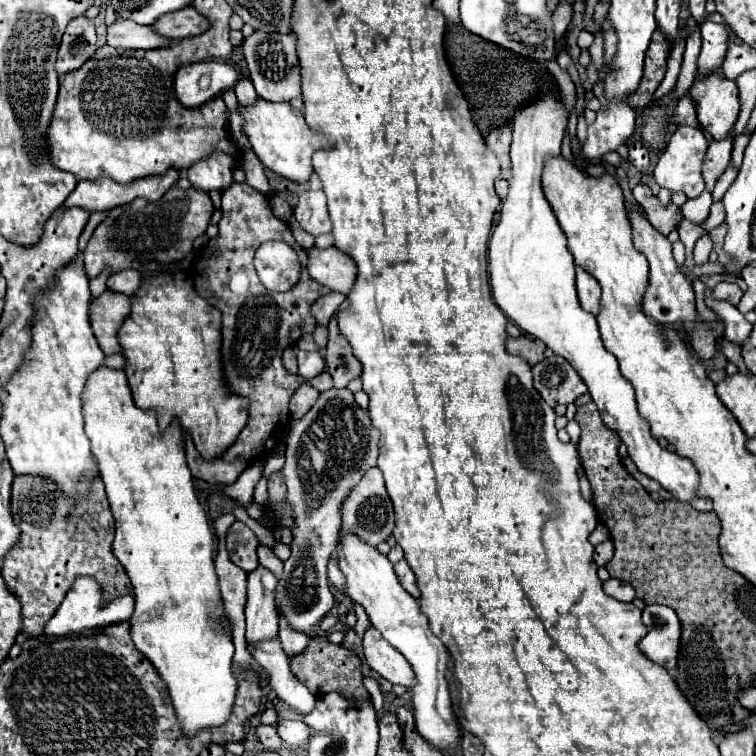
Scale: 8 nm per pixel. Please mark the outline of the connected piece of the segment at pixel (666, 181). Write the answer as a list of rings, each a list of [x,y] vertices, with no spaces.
[[[678,127],[674,135],[670,137],[668,147],[664,149],[656,169],[654,169],[654,181],[660,187],[668,187],[674,191],[684,191],[688,197],[698,197],[704,189],[704,179],[702,179],[702,159],[708,149],[708,143],[702,135],[700,129],[696,127]]]

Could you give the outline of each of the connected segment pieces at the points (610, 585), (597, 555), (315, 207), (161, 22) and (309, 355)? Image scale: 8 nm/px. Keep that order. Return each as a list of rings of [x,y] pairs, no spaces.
[[[608,579],[604,583],[604,593],[618,599],[618,601],[632,601],[636,595],[634,595],[634,589],[630,583],[624,583],[620,579]]]
[[[610,539],[595,547],[593,559],[596,565],[606,565],[614,555],[614,545]]]
[[[304,191],[294,207],[294,217],[300,223],[300,227],[314,237],[330,233],[332,229],[324,191]]]
[[[184,7],[182,11],[162,15],[154,23],[156,33],[170,37],[170,39],[184,39],[190,35],[202,35],[208,27],[210,27],[210,21],[206,17],[202,17],[194,7]]]
[[[300,351],[298,353],[298,373],[304,379],[312,379],[318,373],[322,373],[326,367],[324,357],[318,351]]]

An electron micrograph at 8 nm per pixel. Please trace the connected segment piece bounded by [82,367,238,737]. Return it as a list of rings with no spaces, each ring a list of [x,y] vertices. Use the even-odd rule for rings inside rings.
[[[108,367],[96,369],[88,377],[82,403],[86,435],[92,443],[100,477],[106,485],[110,509],[116,519],[112,549],[134,587],[136,609],[130,619],[132,641],[162,677],[184,737],[192,737],[204,727],[220,727],[230,721],[232,705],[238,693],[238,681],[232,671],[234,643],[222,627],[222,617],[214,615],[214,611],[222,607],[222,595],[212,557],[212,529],[202,505],[196,499],[194,481],[186,465],[182,427],[178,421],[172,421],[166,431],[162,431],[158,425],[158,413],[150,409],[142,411],[134,405],[124,371]]]

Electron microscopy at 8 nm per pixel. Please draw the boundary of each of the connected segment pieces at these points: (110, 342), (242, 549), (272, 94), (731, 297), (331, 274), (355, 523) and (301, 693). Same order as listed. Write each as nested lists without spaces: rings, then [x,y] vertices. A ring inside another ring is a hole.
[[[106,289],[98,299],[92,299],[90,305],[90,323],[98,345],[106,355],[122,353],[122,345],[118,343],[118,329],[124,319],[130,315],[132,301],[124,293],[114,293]]]
[[[234,521],[230,525],[228,535],[226,535],[226,547],[228,547],[230,559],[238,567],[242,567],[246,573],[250,573],[254,567],[258,567],[258,557],[256,557],[258,539],[244,523]]]
[[[254,31],[244,39],[244,57],[250,65],[250,77],[256,93],[264,101],[290,101],[302,97],[300,89],[300,63],[296,55],[296,35],[270,35],[266,31]]]
[[[718,283],[716,289],[710,289],[710,293],[716,301],[730,301],[732,305],[738,305],[742,297],[742,291],[736,283]]]
[[[312,247],[308,251],[306,269],[310,277],[314,277],[314,281],[344,295],[350,291],[356,277],[354,261],[348,255],[338,253],[336,247],[328,247],[328,249]]]
[[[372,467],[366,471],[366,475],[360,479],[360,483],[350,489],[346,501],[342,501],[342,535],[354,533],[360,539],[366,541],[370,547],[378,547],[378,543],[386,541],[392,535],[394,529],[394,511],[392,511],[392,501],[386,493],[384,487],[384,477],[378,467]]]
[[[278,639],[264,641],[256,649],[250,649],[250,653],[266,671],[268,685],[278,695],[280,701],[284,701],[302,715],[308,715],[314,709],[316,697],[308,693],[308,689],[292,673],[288,657],[284,655]]]

